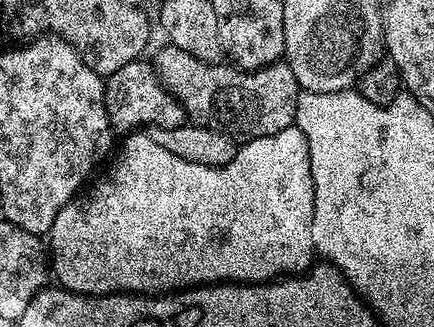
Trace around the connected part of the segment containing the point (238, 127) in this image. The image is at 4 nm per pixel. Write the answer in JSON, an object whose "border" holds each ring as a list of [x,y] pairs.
{"border":[[[162,44],[151,56],[151,63],[165,90],[183,106],[188,123],[222,132],[238,142],[279,134],[279,130],[294,127],[299,89],[288,64],[278,62],[246,72],[225,62],[208,64],[187,54],[187,50],[179,50],[179,46]]]}

